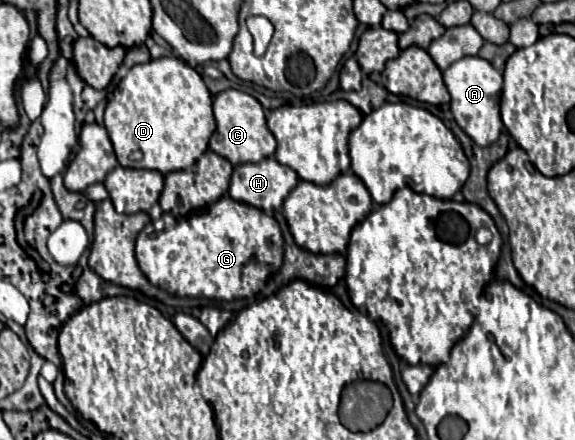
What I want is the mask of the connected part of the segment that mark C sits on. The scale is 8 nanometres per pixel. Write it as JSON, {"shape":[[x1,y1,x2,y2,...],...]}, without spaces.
{"shape":[[223,90,213,98,213,112,217,120,217,132,209,140,209,148,231,164,259,162,275,154,275,136,267,128,263,106,241,90]]}

